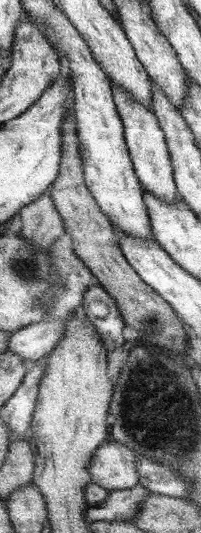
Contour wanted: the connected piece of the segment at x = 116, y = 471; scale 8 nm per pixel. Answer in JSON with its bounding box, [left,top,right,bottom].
[85,442,141,506]

